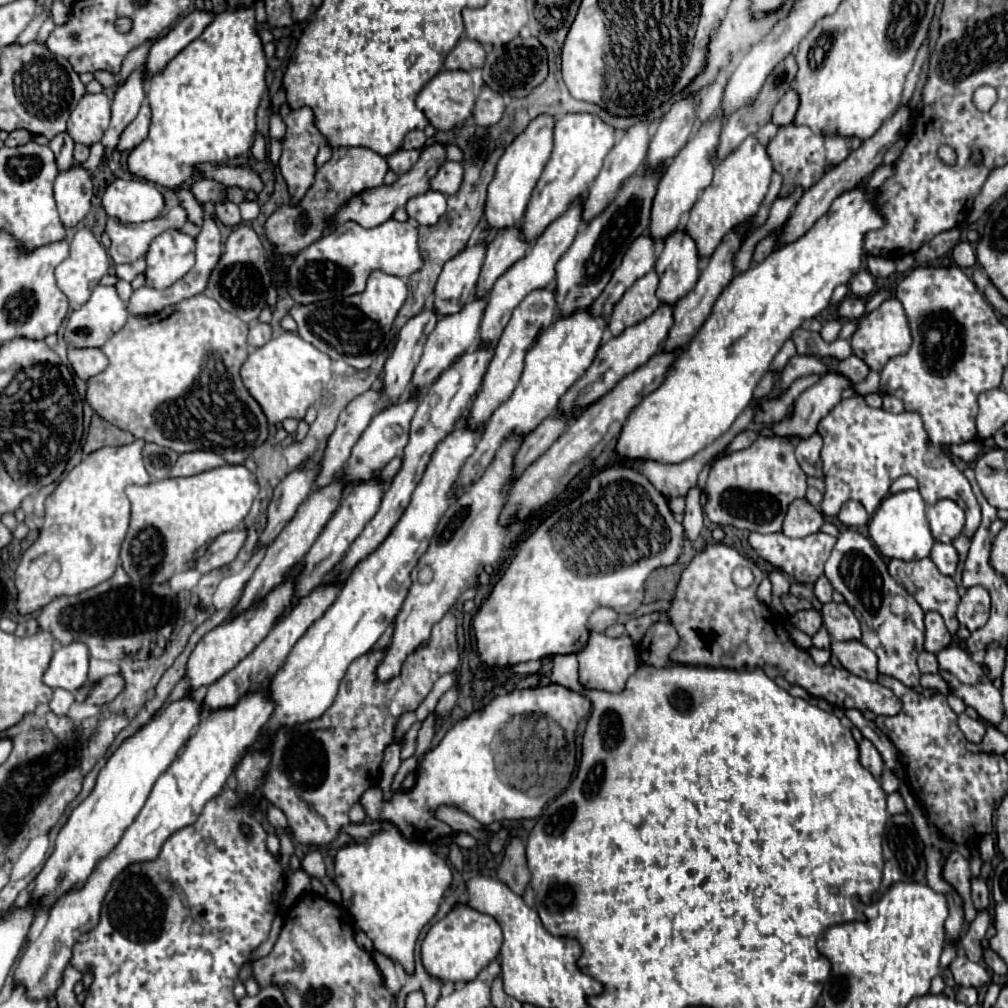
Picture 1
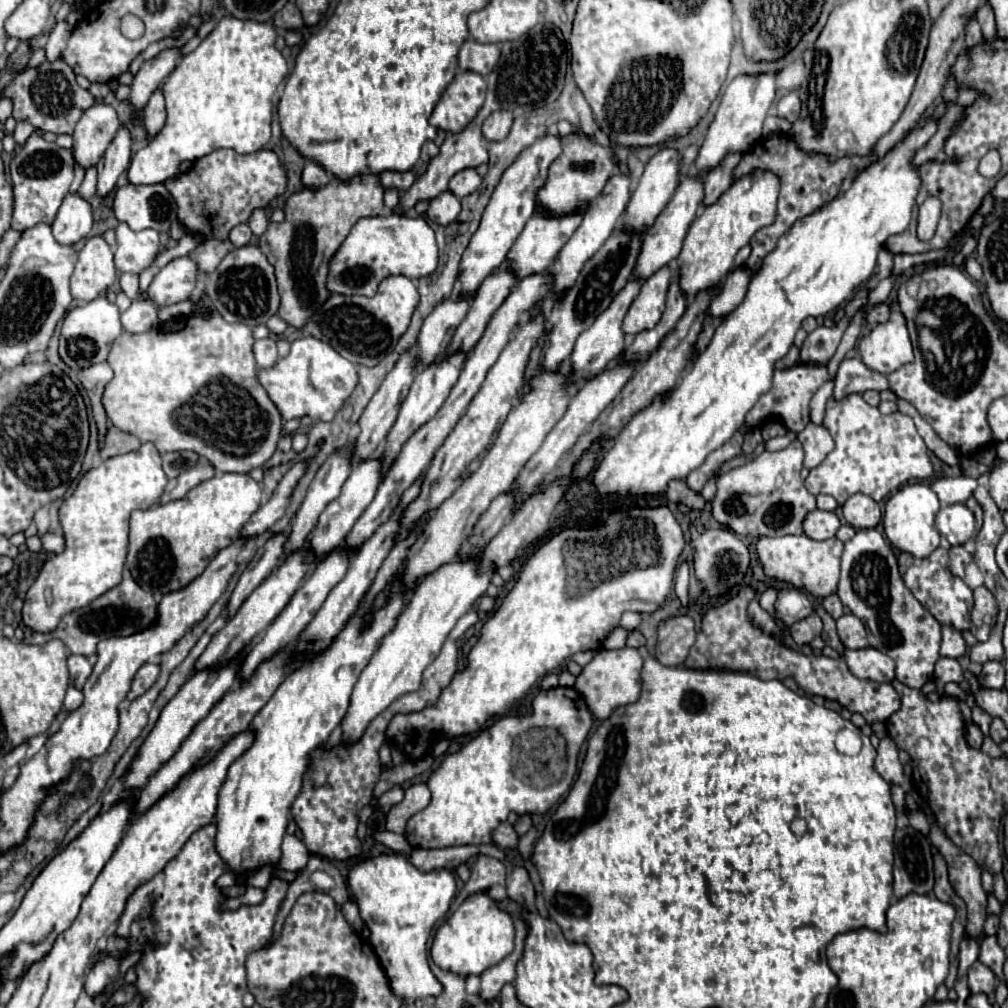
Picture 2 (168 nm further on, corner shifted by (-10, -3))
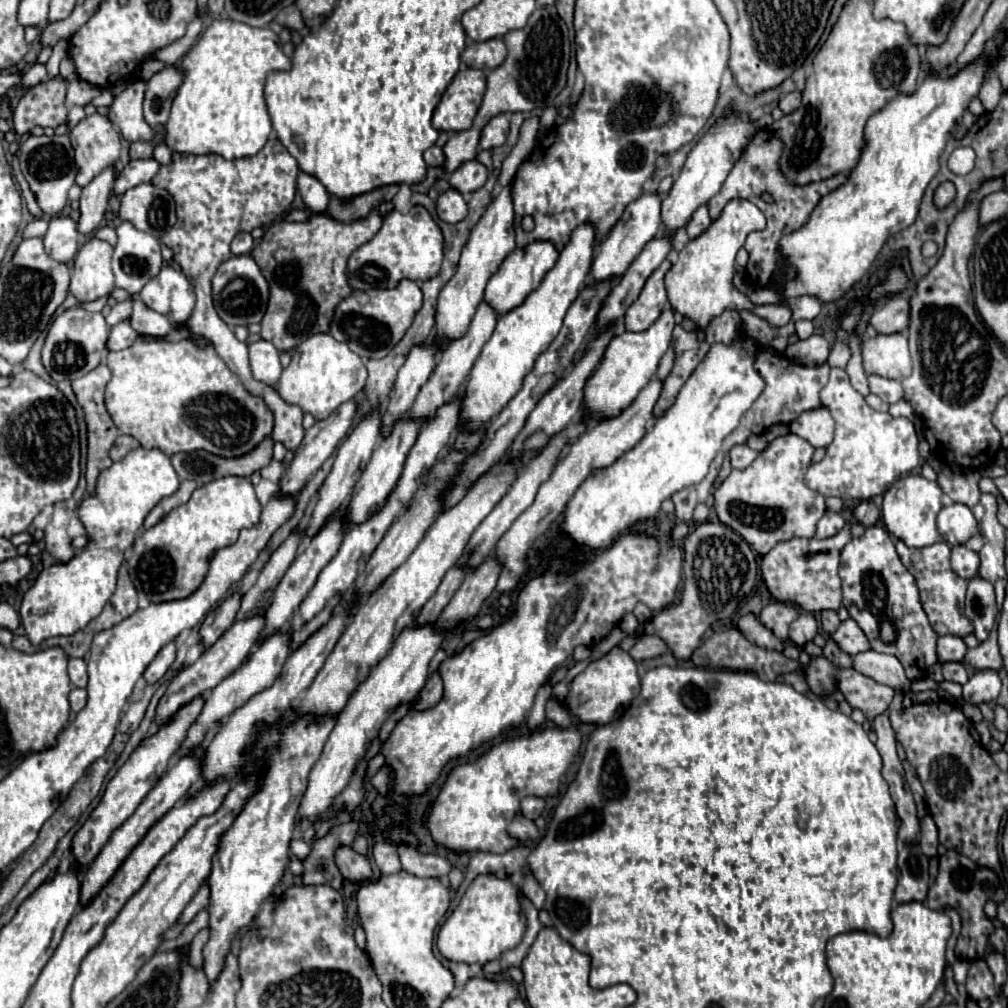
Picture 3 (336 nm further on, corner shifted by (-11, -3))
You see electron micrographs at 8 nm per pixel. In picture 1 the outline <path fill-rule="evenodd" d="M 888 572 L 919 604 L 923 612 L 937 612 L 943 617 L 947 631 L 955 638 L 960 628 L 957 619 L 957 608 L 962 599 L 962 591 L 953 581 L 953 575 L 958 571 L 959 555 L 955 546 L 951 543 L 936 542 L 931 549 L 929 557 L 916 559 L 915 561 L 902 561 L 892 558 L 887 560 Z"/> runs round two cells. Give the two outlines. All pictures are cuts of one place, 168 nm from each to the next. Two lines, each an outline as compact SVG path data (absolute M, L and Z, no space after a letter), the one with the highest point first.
M936 542L930 556L942 575L953 577L958 571L959 555L953 544Z
M931 556L915 561L902 561L902 559L892 558L887 560L888 572L911 595L919 604L923 612L937 612L943 617L947 631L955 638L956 632L960 628L957 619L957 608L962 599L962 591L958 588L951 576L942 575L937 566L931 560Z

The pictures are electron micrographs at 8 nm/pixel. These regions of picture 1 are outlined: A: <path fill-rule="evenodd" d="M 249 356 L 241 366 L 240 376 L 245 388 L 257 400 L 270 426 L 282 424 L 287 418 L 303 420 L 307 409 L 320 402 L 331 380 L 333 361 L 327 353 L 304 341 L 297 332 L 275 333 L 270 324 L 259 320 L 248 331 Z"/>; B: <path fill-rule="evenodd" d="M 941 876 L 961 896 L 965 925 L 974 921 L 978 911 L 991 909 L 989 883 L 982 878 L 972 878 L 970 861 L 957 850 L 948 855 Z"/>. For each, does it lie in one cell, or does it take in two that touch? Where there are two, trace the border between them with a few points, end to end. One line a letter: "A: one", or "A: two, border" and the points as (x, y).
A: two, border (275, 333), (267, 342), (251, 349)
B: two, border (972, 878), (970, 883), (971, 900), (977, 911)

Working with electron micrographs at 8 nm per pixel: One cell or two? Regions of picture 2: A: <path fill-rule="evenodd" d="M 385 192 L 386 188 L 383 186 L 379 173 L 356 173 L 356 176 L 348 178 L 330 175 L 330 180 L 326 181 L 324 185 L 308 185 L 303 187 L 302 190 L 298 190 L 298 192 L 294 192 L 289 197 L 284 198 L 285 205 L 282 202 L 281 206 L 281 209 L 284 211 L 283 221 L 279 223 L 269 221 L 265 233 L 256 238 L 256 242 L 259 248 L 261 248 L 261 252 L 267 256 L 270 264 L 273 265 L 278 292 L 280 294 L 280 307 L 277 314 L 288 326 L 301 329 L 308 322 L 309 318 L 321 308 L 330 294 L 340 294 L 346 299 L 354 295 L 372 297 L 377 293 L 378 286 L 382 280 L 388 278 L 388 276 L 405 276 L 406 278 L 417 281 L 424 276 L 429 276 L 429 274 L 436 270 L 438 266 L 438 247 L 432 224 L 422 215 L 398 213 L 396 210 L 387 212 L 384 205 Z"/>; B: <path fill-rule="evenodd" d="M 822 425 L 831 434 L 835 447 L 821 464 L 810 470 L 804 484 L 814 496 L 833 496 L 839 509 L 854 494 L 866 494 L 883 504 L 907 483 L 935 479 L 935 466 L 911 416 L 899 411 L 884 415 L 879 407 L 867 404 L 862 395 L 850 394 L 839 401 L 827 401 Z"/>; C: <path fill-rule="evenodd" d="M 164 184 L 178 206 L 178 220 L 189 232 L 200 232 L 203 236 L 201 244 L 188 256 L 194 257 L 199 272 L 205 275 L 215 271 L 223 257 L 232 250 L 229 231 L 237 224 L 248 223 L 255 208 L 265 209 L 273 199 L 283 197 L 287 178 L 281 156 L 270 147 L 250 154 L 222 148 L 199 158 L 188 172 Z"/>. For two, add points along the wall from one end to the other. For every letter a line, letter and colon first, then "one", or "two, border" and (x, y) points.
A: two, border (387, 213), (361, 217), (350, 228), (330, 257), (327, 265), (325, 287), (330, 293)
B: one
C: one

